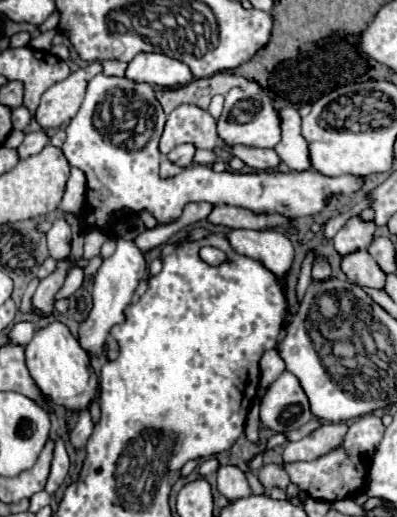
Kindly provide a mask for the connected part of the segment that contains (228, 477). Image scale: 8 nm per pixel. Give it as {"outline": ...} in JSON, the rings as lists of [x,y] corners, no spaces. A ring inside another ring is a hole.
{"outline":[[[221,467],[217,471],[217,491],[225,495],[227,499],[239,499],[239,497],[249,497],[251,489],[245,479],[245,475],[237,467]]]}

